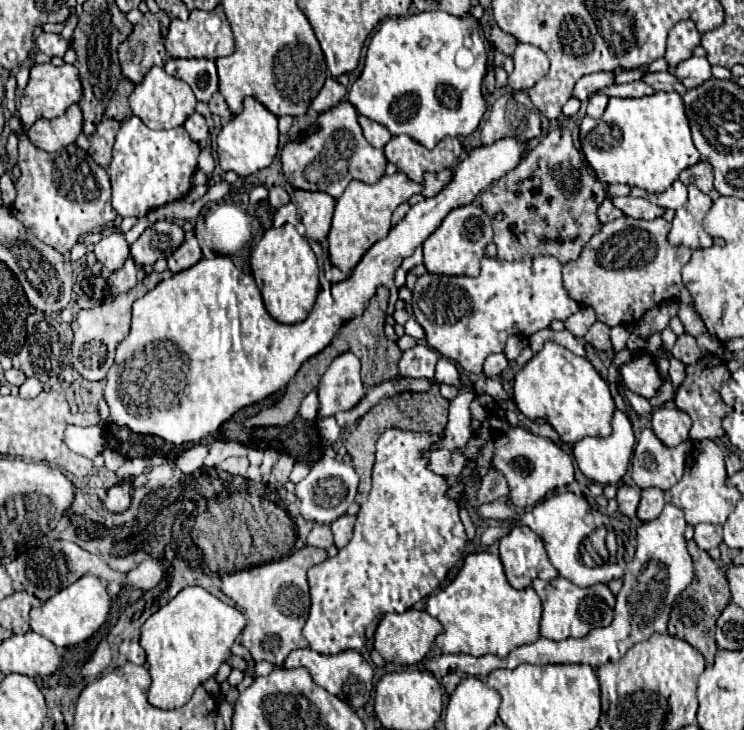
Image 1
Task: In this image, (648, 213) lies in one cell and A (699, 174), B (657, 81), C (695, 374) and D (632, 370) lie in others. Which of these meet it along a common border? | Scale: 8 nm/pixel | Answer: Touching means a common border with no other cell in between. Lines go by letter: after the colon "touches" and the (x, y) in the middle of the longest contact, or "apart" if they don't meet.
A: apart
B: apart
C: apart
D: apart

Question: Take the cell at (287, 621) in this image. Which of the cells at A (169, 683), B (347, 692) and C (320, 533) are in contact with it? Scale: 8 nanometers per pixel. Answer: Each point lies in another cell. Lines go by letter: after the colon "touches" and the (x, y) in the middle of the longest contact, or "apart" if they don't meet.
A: touches (241, 633)
B: touches (294, 650)
C: touches (315, 546)

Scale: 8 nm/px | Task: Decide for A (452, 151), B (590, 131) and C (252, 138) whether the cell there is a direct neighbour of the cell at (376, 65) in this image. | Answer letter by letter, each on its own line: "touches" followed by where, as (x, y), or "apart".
A: touches (422, 144)
B: apart
C: apart

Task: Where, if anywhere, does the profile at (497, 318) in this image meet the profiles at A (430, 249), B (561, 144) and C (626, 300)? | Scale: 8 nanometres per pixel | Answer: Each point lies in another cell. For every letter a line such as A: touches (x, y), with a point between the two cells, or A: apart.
A: touches (460, 275)
B: touches (531, 256)
C: touches (565, 287)

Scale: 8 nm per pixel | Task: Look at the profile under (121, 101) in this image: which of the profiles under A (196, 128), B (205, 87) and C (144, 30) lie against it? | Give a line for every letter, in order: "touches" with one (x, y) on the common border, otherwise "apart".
A: apart
B: apart
C: touches (130, 80)

